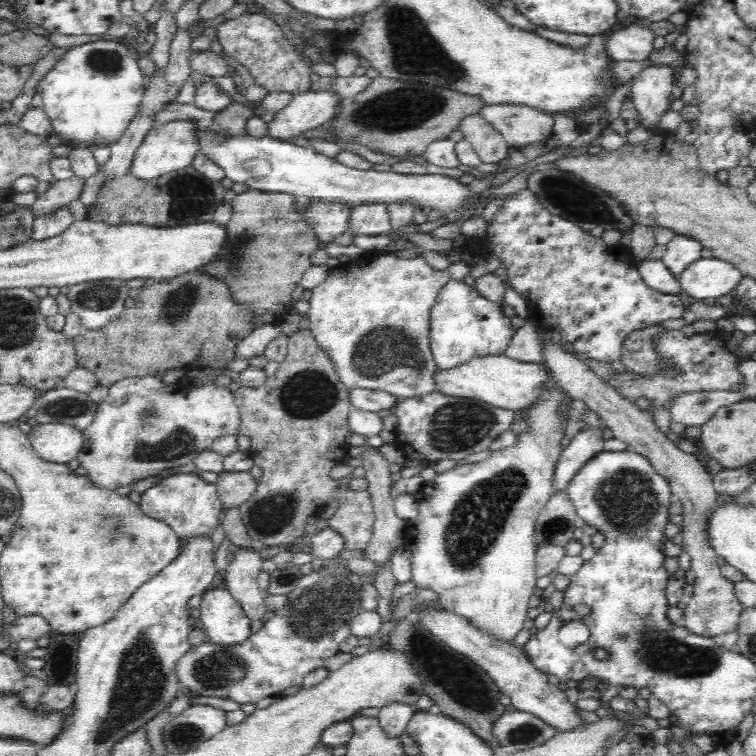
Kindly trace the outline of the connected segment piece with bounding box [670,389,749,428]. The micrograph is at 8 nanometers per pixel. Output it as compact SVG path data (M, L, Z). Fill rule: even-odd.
M708 391L698 394L684 394L674 400L670 409L672 423L682 424L686 428L701 427L713 418L720 408L748 401L746 392Z

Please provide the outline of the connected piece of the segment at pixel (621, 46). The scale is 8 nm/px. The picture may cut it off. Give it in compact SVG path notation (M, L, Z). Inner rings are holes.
M646 22L631 23L620 30L610 32L606 43L607 55L612 63L642 63L654 50L654 37L654 32Z

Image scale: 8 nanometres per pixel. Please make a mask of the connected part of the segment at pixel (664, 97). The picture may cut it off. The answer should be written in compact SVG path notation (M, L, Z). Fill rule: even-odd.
M652 64L633 78L627 95L635 104L641 126L655 130L656 124L670 107L673 100L672 88L678 75L671 66Z

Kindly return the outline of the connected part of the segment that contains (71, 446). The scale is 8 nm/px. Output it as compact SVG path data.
M32 422L32 428L26 435L35 453L42 460L54 464L66 465L77 458L84 442L83 431L60 422Z

